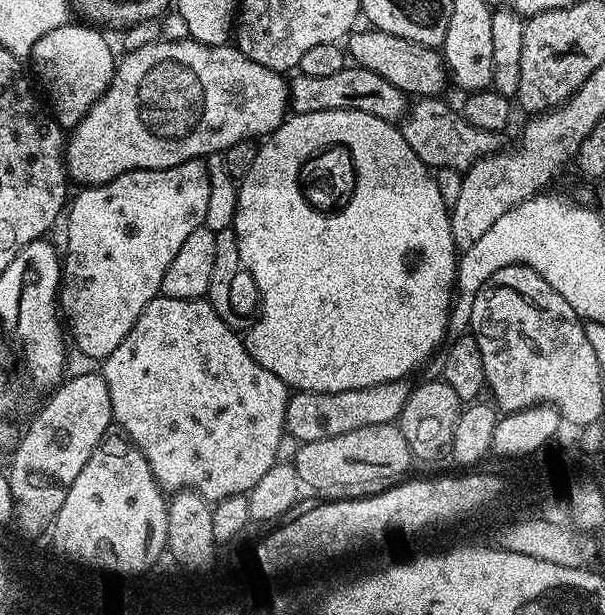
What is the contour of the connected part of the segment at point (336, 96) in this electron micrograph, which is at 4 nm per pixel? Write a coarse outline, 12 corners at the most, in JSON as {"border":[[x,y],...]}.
{"border":[[356,64],[288,79],[289,110],[400,123],[407,96]]}

